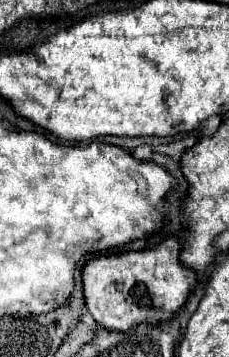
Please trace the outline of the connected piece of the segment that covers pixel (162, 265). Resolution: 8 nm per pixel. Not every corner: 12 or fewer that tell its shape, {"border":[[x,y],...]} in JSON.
{"border":[[179,241],[97,255],[81,273],[97,325],[173,319],[197,283]]}

